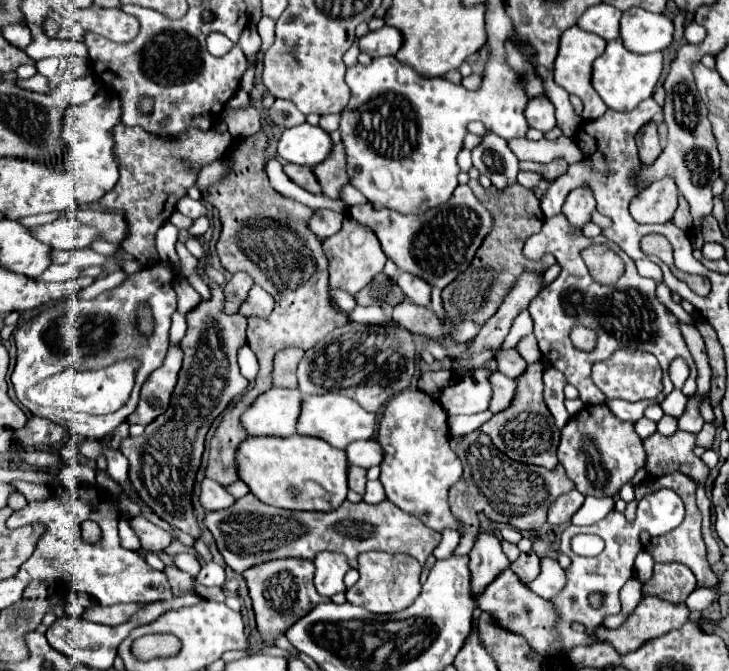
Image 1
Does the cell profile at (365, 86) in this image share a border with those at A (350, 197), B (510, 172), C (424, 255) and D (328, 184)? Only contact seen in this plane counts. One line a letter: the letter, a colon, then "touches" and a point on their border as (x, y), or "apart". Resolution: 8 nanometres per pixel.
A: touches (358, 190)
B: touches (498, 135)
C: touches (410, 214)
D: touches (345, 161)

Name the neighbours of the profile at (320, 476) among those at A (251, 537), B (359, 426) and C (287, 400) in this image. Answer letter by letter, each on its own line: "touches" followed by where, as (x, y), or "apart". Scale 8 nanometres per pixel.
A: touches (293, 509)
B: touches (321, 439)
C: touches (272, 435)

